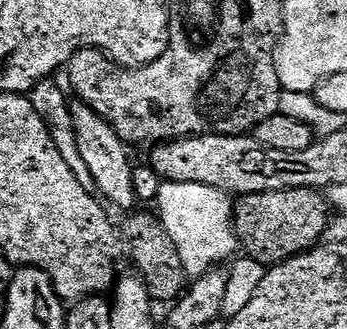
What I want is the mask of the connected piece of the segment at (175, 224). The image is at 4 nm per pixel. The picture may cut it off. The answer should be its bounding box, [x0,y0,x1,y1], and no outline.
[154,181,238,275]

